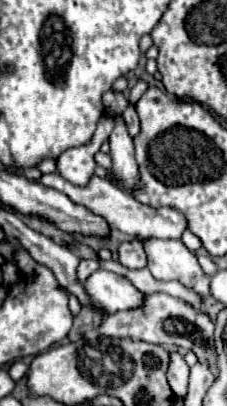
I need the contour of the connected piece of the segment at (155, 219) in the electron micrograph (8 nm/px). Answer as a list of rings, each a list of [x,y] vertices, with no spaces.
[[[44,174],[40,178],[40,184],[66,194],[76,204],[82,204],[82,206],[90,208],[94,214],[104,216],[112,224],[112,228],[116,228],[124,234],[130,234],[130,236],[164,238],[166,240],[166,238],[180,238],[182,232],[188,228],[188,220],[182,212],[178,212],[174,208],[152,208],[148,204],[142,204],[132,196],[132,192],[118,188],[118,186],[110,184],[108,180],[98,180],[98,176],[94,176],[86,188],[78,188],[78,186],[70,184],[68,180],[62,180],[60,174]]]

